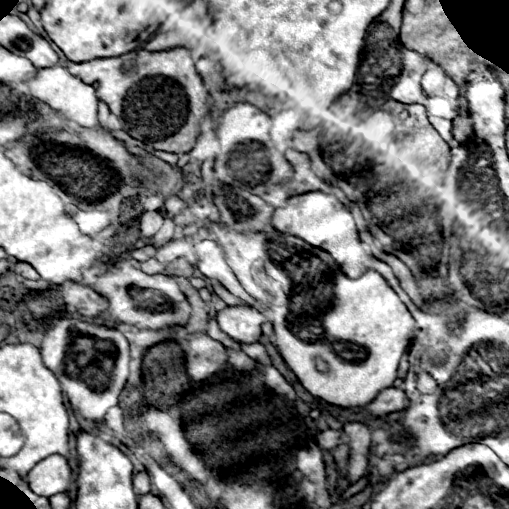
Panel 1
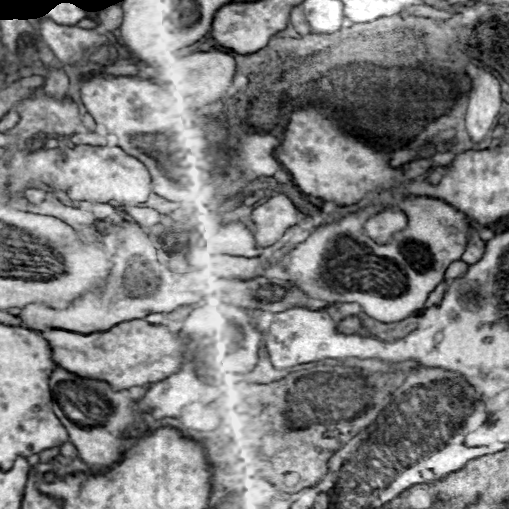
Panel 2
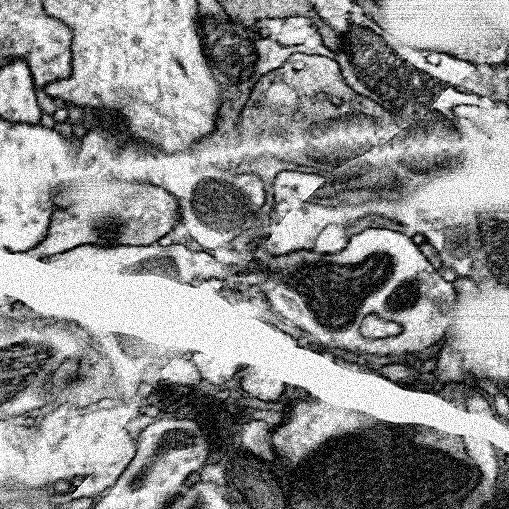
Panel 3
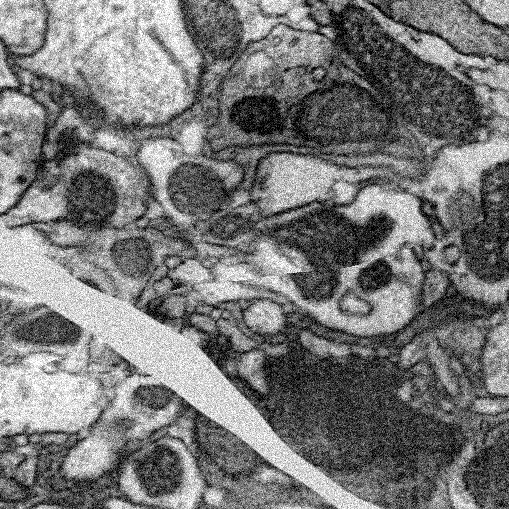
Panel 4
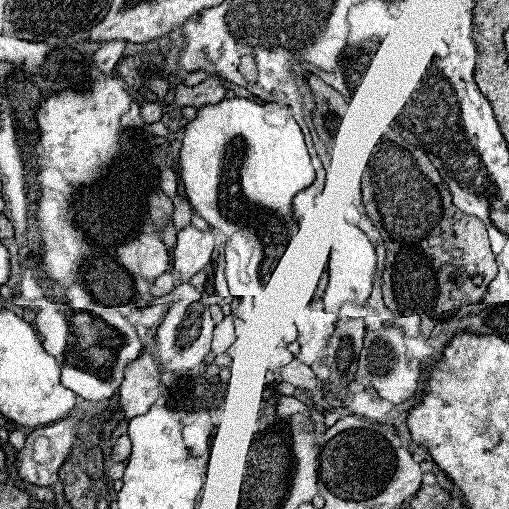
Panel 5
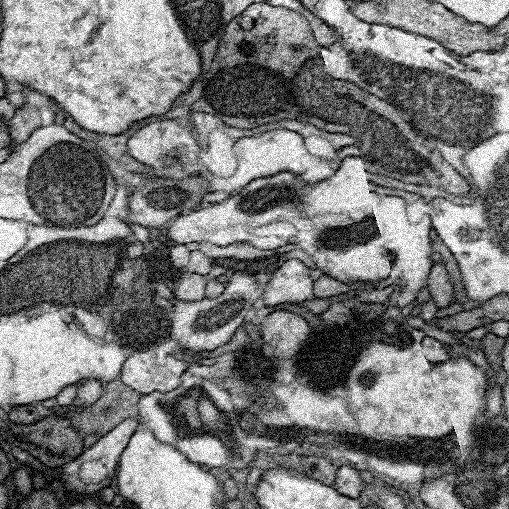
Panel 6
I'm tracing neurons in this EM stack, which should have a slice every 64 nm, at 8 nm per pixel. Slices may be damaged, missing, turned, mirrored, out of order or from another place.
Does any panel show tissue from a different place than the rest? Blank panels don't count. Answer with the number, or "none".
none

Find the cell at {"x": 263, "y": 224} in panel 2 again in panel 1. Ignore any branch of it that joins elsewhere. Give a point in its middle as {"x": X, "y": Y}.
{"x": 241, "y": 323}

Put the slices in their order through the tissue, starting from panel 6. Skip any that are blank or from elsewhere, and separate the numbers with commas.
6, 5, 1, 4, 3, 2

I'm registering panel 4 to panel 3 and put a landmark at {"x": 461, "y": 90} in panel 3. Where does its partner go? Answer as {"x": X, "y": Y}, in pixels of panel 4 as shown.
{"x": 463, "y": 49}

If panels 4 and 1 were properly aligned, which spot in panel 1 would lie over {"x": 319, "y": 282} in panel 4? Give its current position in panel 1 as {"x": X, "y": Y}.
{"x": 307, "y": 325}

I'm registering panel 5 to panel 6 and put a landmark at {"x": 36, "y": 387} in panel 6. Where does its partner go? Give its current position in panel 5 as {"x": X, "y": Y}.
{"x": 130, "y": 501}

